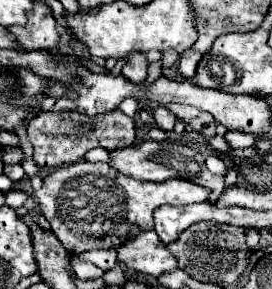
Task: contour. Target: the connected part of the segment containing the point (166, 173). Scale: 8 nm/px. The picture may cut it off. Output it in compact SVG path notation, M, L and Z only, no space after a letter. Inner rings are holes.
M145 141L141 145L131 145L131 147L121 147L121 149L115 149L115 151L109 151L109 157L111 157L109 165L115 167L115 171L119 171L127 177L139 179L139 181L147 181L147 177L183 177L183 179L189 179L197 185L203 185L203 187L211 189L209 201L217 201L217 197L225 191L223 177L213 175L205 167L203 155L197 149L193 149L189 145L183 145L179 141L163 141L163 143Z

